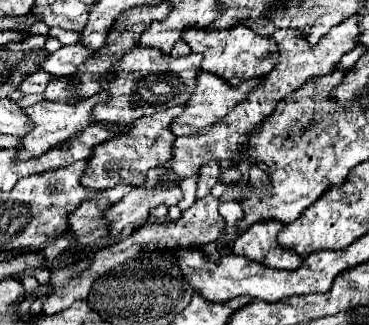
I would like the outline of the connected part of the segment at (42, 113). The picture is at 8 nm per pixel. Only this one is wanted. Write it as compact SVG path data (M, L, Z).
M97 93L93 97L87 97L87 99L71 99L71 101L41 101L33 107L27 107L25 113L31 117L33 121L33 131L27 133L23 139L21 139L21 145L19 145L19 153L17 157L19 159L31 159L31 157L39 157L43 153L47 153L49 149L61 145L63 141L71 139L75 133L81 133L85 127L93 125L93 109L99 101L107 101L107 97L103 97L103 93Z

